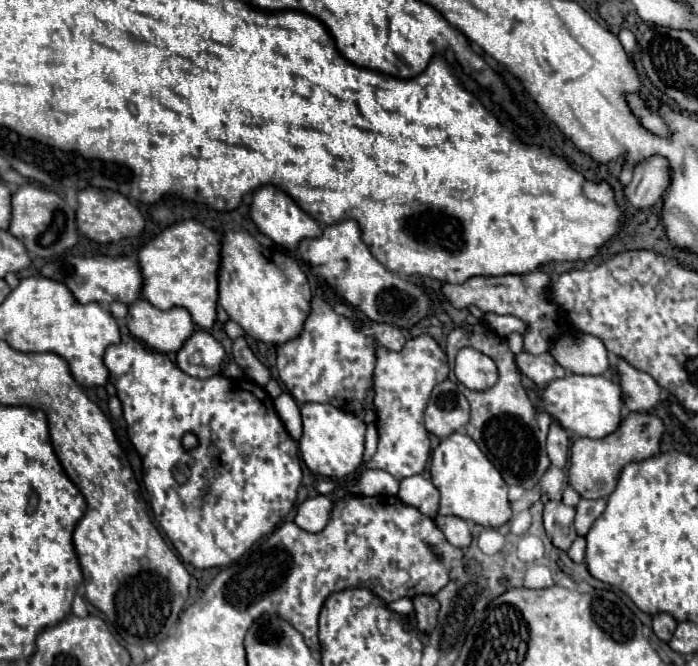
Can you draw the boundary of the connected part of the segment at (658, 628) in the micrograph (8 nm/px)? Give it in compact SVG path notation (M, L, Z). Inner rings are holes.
M659 613L653 617L653 633L661 641L669 641L671 635L675 633L675 627L677 627L677 621L669 613Z

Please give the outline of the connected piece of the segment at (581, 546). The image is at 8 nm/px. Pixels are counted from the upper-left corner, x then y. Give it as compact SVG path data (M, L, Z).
M577 537L571 545L571 549L567 551L567 555L575 561L575 563L583 563L585 559L585 539L583 537Z

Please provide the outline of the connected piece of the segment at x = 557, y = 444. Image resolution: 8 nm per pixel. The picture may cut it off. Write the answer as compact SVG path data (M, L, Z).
M553 419L547 435L547 453L551 459L551 465L563 467L567 463L567 453L569 453L569 435L567 431Z

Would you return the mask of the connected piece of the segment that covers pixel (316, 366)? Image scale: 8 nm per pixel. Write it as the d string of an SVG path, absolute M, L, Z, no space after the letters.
M323 291L313 295L303 331L295 339L275 347L279 381L297 403L331 403L349 413L363 413L367 389L373 385L371 371L375 369L375 341L391 351L399 351L405 343L403 333L395 325L365 323L363 327L367 327L375 339L371 339L367 331L355 331L355 323L351 323L351 319L337 315Z

